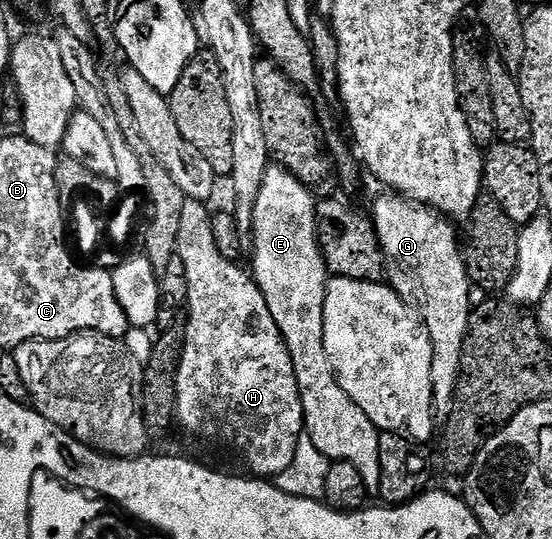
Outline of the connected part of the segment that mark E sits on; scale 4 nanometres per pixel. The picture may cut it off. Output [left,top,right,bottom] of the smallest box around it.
[250,166,381,493]

